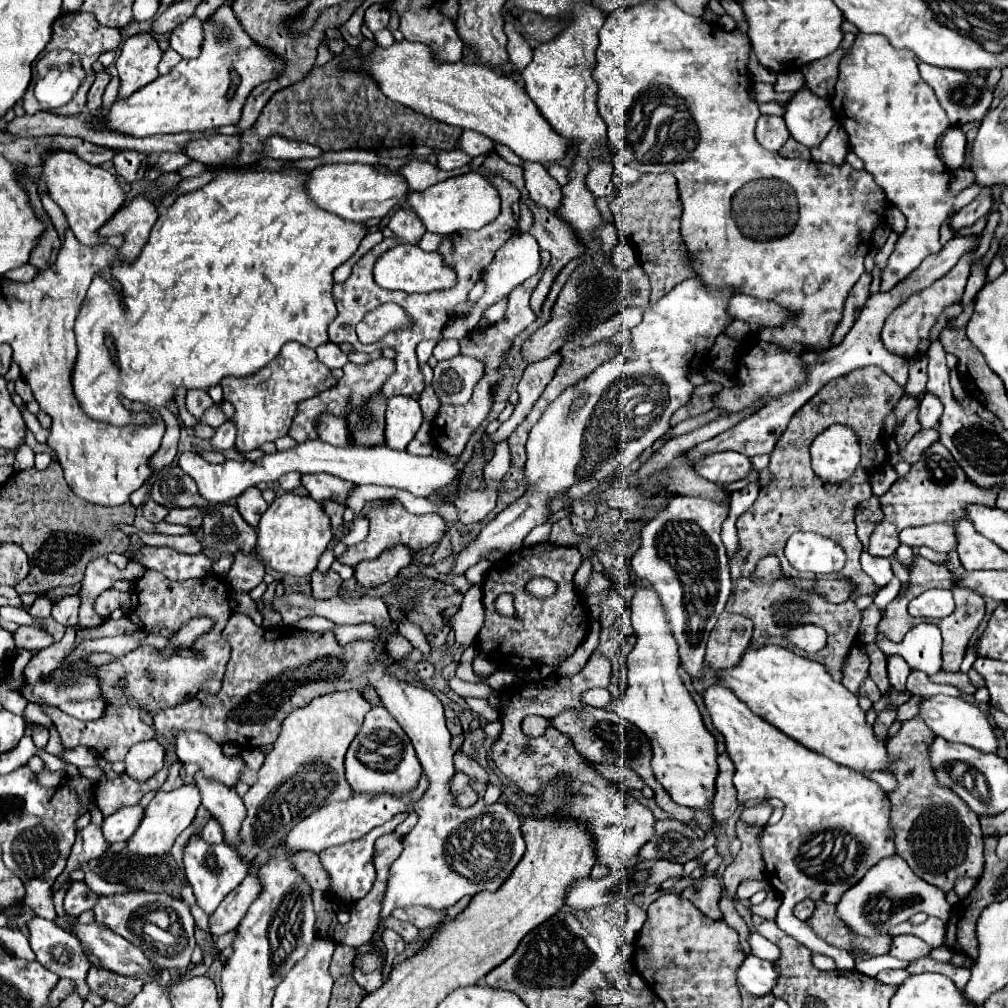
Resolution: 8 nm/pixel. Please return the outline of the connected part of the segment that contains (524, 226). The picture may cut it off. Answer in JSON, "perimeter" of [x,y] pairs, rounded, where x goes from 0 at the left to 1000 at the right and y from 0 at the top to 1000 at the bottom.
{"perimeter":[[[515,199],[515,203],[517,203],[517,217],[515,217],[515,229],[517,231],[525,231],[525,227],[527,227],[527,223],[529,223],[529,211],[527,211],[527,207],[519,201],[519,199]]]}

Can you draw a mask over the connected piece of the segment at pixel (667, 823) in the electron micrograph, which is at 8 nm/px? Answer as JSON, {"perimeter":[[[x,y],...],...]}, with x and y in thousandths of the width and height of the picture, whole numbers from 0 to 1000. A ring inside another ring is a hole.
{"perimeter":[[[652,813],[650,828],[634,842],[634,852],[660,852],[680,858],[689,852],[697,842],[709,838],[709,828],[701,826],[701,832],[693,832],[682,818],[672,816],[670,813]]]}

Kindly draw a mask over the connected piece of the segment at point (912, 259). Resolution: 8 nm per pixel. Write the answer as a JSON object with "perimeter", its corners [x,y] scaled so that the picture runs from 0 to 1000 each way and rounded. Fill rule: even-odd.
{"perimeter":[[[852,33],[844,47],[844,53],[838,55],[832,63],[832,78],[828,84],[828,94],[824,98],[824,106],[830,114],[830,120],[842,132],[842,142],[848,154],[856,158],[858,168],[866,174],[868,182],[876,186],[880,199],[900,215],[900,225],[896,233],[892,233],[888,249],[884,251],[878,267],[874,269],[872,289],[878,291],[884,289],[892,279],[896,279],[904,269],[908,269],[918,255],[934,249],[934,241],[930,237],[934,221],[939,217],[943,207],[951,209],[959,201],[963,201],[963,197],[967,197],[967,191],[975,189],[975,186],[963,184],[955,188],[951,193],[941,191],[941,170],[936,166],[936,160],[930,156],[930,146],[928,146],[932,134],[941,126],[941,118],[936,106],[932,104],[928,90],[914,78],[906,51],[888,49],[874,35]]]}

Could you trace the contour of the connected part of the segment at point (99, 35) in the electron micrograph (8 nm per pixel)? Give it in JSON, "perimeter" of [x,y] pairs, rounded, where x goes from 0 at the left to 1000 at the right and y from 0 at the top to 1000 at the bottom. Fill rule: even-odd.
{"perimeter":[[[68,13],[68,17],[59,17],[53,25],[53,37],[51,37],[51,43],[46,46],[44,52],[49,52],[54,49],[62,50],[67,49],[76,53],[78,59],[80,59],[80,64],[85,72],[84,81],[80,83],[76,92],[70,102],[66,102],[64,106],[61,106],[61,114],[76,114],[82,110],[84,102],[86,102],[86,92],[94,79],[94,71],[91,68],[92,61],[96,61],[96,57],[102,53],[102,51],[108,51],[108,49],[116,49],[120,43],[120,33],[118,29],[110,29],[110,27],[102,27],[96,23],[96,19],[92,15],[84,15],[84,13]]]}

